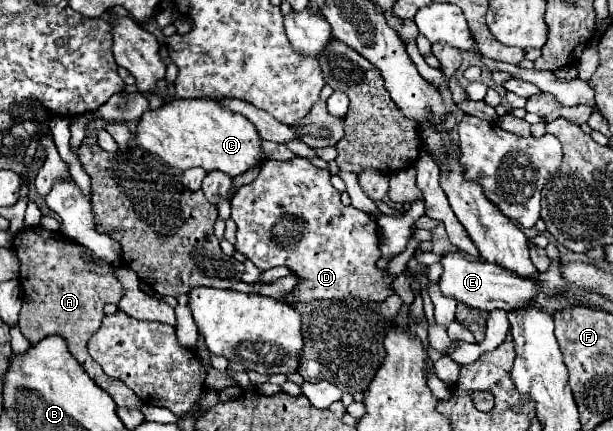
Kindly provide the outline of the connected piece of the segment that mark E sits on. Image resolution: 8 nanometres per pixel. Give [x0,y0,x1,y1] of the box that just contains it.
[438,244,566,312]

